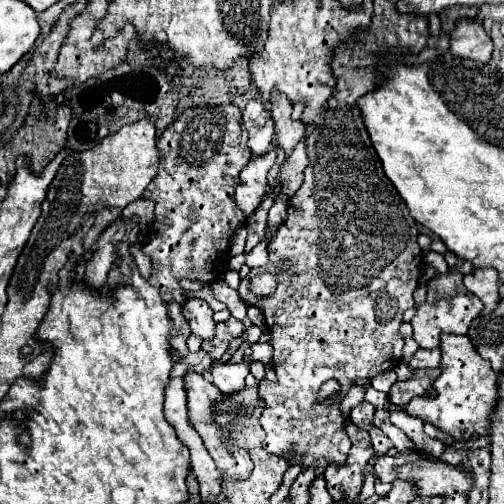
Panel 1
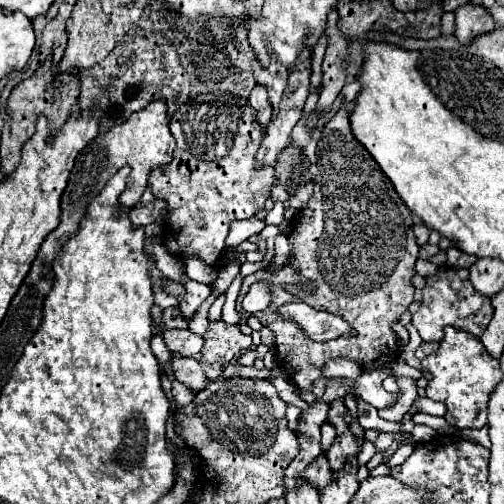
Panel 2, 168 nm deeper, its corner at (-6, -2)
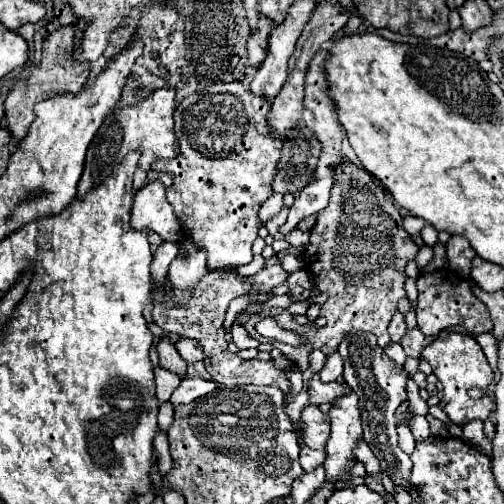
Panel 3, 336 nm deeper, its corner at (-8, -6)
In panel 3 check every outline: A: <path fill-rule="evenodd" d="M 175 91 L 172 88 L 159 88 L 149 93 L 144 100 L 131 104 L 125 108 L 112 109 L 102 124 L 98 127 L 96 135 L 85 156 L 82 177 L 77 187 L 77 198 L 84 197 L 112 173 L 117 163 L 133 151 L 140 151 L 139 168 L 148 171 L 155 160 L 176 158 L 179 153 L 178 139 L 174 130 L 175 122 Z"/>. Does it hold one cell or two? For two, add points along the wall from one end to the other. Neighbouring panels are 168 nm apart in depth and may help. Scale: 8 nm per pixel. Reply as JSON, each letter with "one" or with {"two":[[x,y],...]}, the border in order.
{"A":"one"}

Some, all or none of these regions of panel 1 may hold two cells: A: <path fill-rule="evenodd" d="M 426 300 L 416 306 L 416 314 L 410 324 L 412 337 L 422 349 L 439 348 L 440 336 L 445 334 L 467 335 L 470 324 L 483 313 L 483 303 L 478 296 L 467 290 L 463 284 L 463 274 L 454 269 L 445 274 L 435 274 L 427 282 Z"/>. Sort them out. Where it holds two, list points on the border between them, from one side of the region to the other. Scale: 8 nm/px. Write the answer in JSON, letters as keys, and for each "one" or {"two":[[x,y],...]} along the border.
{"A":"one"}

